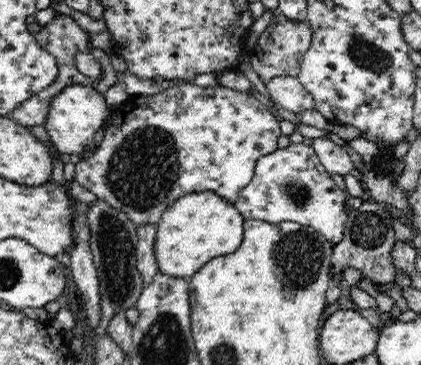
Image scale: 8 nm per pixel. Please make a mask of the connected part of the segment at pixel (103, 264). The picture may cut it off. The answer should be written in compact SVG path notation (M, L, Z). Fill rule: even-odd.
M98 199L87 206L86 224L90 231L88 244L99 276L99 290L101 290L101 325L95 331L98 336L107 334L109 320L115 312L137 308L138 299L144 287L136 265L139 225L125 212L119 211L103 199Z

